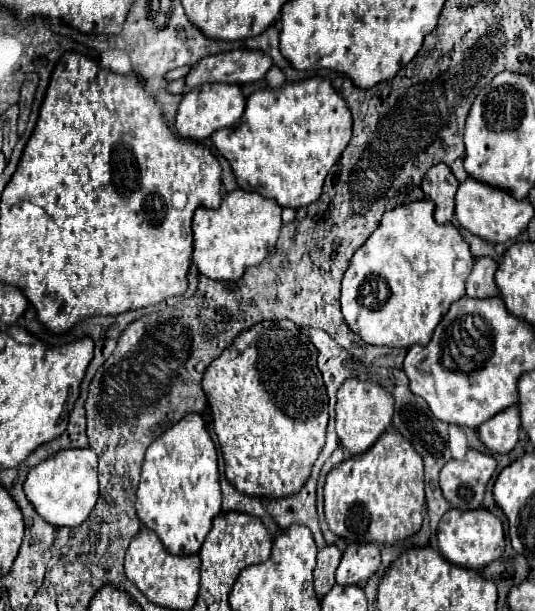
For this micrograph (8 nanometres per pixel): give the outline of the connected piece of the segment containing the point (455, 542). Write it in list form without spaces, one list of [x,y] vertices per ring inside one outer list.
[[[449,509],[437,527],[439,551],[445,559],[459,567],[483,569],[491,561],[499,559],[505,549],[505,531],[499,517],[495,517],[487,509]]]

